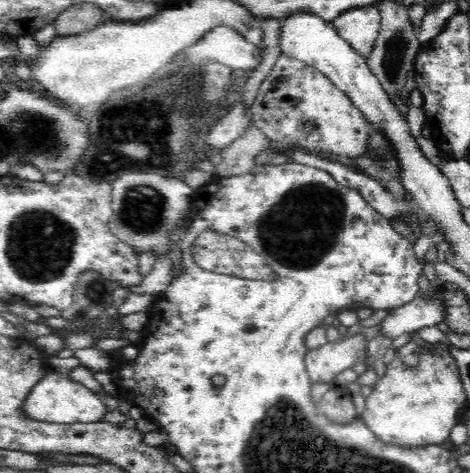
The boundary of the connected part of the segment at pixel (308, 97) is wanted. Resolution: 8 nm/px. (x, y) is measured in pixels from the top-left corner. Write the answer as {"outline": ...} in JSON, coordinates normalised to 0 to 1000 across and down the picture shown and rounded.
{"outline":[[[598,112],[534,216],[540,262],[577,298],[636,304],[721,334],[751,336],[781,321],[791,264],[683,150],[643,127]]]}

